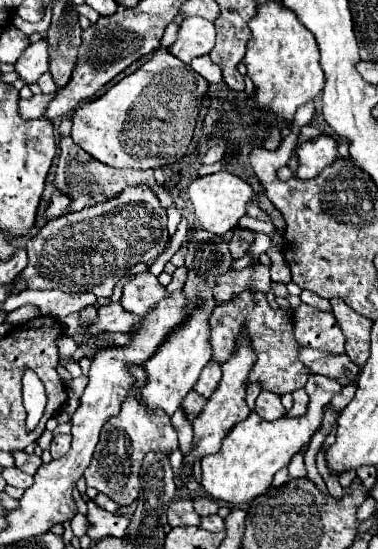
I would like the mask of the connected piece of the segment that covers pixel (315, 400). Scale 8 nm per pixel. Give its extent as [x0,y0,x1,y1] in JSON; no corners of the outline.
[201,374,341,504]

